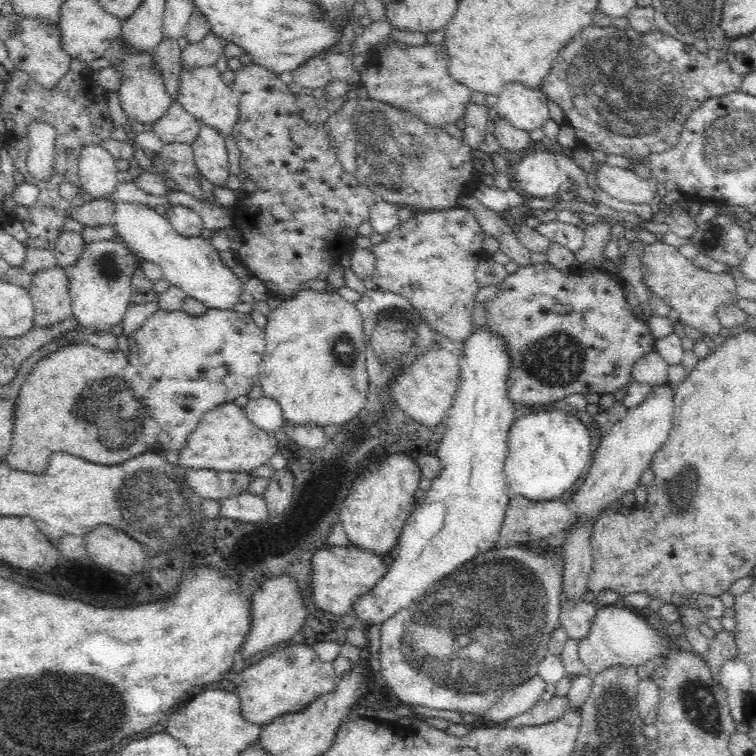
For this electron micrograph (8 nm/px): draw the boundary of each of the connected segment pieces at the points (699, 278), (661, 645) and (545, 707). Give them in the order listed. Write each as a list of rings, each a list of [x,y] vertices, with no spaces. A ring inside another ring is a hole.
[[[660,240],[644,244],[640,254],[640,268],[644,286],[674,309],[674,315],[678,315],[686,325],[706,333],[711,339],[723,328],[718,319],[719,306],[736,304],[738,300],[735,280],[727,272],[702,270],[693,263],[693,259],[686,259],[678,247]]]
[[[599,606],[596,620],[588,632],[588,636],[578,641],[578,654],[582,664],[590,674],[598,674],[612,665],[634,665],[638,667],[647,660],[662,661],[668,652],[668,641],[660,637],[646,622],[644,615],[628,607]]]
[[[556,695],[549,701],[540,701],[532,705],[530,710],[517,714],[503,722],[504,728],[516,728],[519,730],[524,726],[546,724],[559,719],[567,709],[567,697]]]

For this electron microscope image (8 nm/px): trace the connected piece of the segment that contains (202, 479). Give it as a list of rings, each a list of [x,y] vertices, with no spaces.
[[[182,469],[183,481],[189,488],[191,496],[196,494],[200,498],[212,500],[218,500],[221,498],[228,498],[229,496],[237,495],[238,493],[244,492],[249,482],[253,480],[253,476],[249,473],[229,473],[229,472],[218,472],[210,469]]]

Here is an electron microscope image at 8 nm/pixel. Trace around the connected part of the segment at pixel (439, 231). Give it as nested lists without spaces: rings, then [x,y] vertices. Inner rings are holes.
[[[458,206],[449,209],[415,212],[412,218],[398,223],[379,244],[372,245],[372,253],[376,257],[372,274],[376,286],[384,290],[401,294],[407,298],[422,319],[443,341],[463,343],[474,331],[472,310],[474,297],[480,288],[475,277],[476,267],[481,261],[477,252],[482,251],[485,234],[476,217],[468,210]]]

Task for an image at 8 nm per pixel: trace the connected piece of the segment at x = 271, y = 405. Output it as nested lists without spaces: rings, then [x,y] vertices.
[[[268,396],[249,399],[244,406],[244,411],[246,411],[248,419],[254,425],[269,433],[282,429],[282,426],[285,424],[284,415],[282,415],[282,409],[278,401]]]

